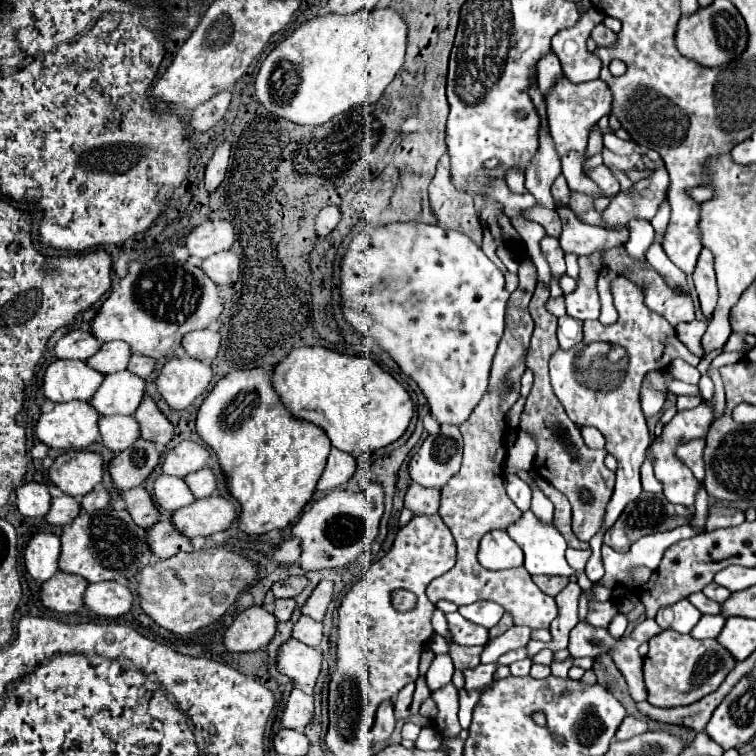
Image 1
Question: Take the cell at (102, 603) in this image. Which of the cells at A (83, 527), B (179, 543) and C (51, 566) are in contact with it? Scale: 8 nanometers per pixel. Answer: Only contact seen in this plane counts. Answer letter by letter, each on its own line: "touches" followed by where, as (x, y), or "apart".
A: touches (108, 580)
B: apart
C: apart

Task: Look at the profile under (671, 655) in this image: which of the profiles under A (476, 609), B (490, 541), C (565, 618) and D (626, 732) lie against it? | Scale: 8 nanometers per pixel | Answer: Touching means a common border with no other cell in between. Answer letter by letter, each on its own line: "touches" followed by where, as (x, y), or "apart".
A: apart
B: apart
C: apart
D: apart

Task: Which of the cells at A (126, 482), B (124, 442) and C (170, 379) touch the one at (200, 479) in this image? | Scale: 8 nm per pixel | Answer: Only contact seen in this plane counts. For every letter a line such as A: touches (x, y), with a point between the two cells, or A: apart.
A: apart
B: apart
C: apart

